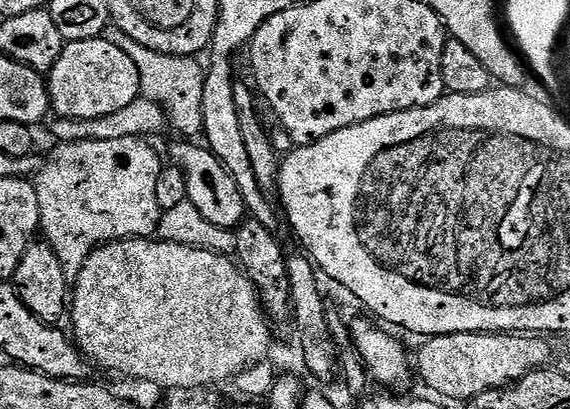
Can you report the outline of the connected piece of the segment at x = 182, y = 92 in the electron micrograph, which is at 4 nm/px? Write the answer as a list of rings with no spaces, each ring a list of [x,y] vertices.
[[[108,24],[102,37],[113,46],[120,47],[125,55],[137,66],[140,94],[155,103],[160,104],[168,116],[168,120],[182,136],[198,136],[203,130],[202,96],[204,94],[204,79],[206,70],[199,65],[195,57],[171,56],[152,48],[141,46],[135,39],[121,31],[115,24]]]

